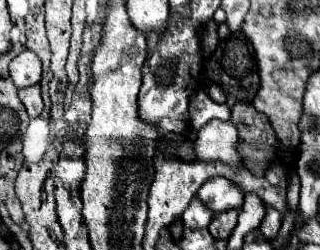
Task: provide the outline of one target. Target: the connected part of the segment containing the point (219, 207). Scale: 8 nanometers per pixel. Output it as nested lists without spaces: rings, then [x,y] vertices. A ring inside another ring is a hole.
[[[225,177],[209,179],[207,183],[203,183],[197,195],[215,213],[221,213],[227,209],[239,209],[243,205],[243,189]]]

